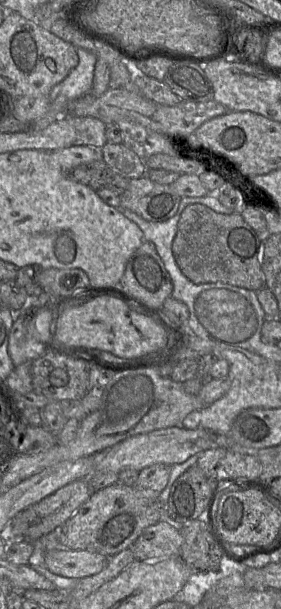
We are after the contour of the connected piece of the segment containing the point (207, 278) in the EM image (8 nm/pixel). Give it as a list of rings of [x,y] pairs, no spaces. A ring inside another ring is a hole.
[[[199,203],[187,206],[178,223],[172,252],[182,273],[195,284],[222,282],[255,292],[265,287],[263,241],[240,213],[222,214]]]

